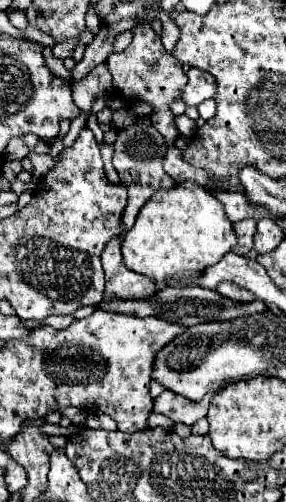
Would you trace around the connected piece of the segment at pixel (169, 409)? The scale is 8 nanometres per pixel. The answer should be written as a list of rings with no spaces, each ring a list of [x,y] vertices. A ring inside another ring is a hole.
[[[163,391],[153,403],[153,411],[169,417],[175,423],[185,423],[191,427],[205,417],[209,409],[209,399],[211,399],[211,393],[207,393],[201,401],[189,401],[187,397],[181,397],[177,393]]]

